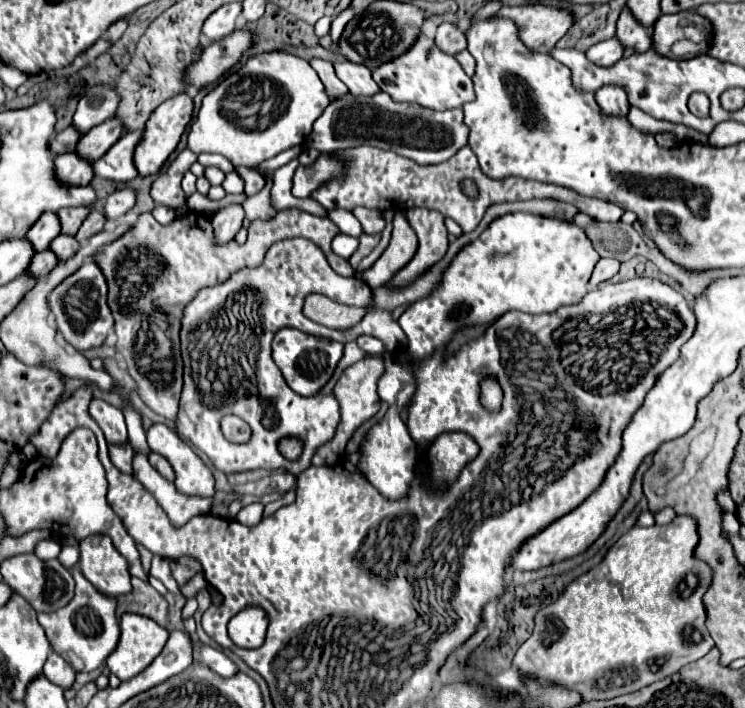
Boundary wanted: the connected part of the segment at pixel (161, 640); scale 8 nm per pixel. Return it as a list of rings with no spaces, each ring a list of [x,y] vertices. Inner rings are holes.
[[[125,614],[121,618],[119,644],[117,644],[115,652],[107,658],[107,668],[111,670],[111,674],[115,674],[122,682],[127,681],[133,676],[141,674],[155,660],[155,656],[163,650],[165,642],[167,642],[167,630],[163,630],[159,624],[155,624],[153,620],[149,620],[145,616]]]

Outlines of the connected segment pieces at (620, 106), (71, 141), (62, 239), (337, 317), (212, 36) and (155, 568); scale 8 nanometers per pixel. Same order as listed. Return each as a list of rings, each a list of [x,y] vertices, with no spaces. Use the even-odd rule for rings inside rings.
[[[611,84],[605,88],[599,88],[595,92],[595,98],[597,98],[599,108],[609,116],[625,116],[631,108],[629,98],[625,96],[625,90],[611,86]]]
[[[73,126],[65,128],[61,134],[57,134],[57,136],[51,140],[51,150],[53,150],[53,154],[61,154],[61,152],[71,152],[71,150],[75,150],[79,138],[81,138],[81,136],[79,136],[79,132],[77,132]]]
[[[59,234],[59,236],[51,242],[51,248],[53,248],[53,252],[57,254],[59,260],[67,260],[67,258],[71,258],[71,256],[79,250],[79,242],[75,240],[75,236]]]
[[[313,294],[305,300],[305,316],[329,328],[351,328],[363,314],[363,308],[343,306],[321,294]]]
[[[231,2],[225,4],[223,8],[219,8],[217,12],[213,12],[205,24],[203,24],[203,34],[209,40],[221,40],[225,36],[229,36],[235,28],[237,28],[237,16],[241,14],[241,4],[239,2]]]
[[[155,555],[152,559],[149,574],[159,579],[167,590],[174,595],[179,595],[181,593],[177,582],[172,576],[169,560],[166,558]]]

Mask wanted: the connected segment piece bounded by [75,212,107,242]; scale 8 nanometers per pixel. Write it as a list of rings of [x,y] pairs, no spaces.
[[[93,212],[93,214],[89,214],[89,216],[85,218],[85,222],[81,224],[79,232],[75,234],[75,236],[77,236],[77,240],[81,242],[81,240],[91,238],[93,234],[101,232],[101,230],[103,230],[103,226],[105,226],[105,222],[107,222],[107,218],[105,218],[105,214],[103,214],[103,212]]]

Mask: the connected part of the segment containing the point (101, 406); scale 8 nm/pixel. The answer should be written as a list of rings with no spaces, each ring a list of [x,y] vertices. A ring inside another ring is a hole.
[[[95,398],[89,406],[89,414],[93,416],[93,420],[99,424],[99,428],[103,430],[107,442],[125,442],[127,438],[127,428],[125,428],[125,418],[121,408],[115,408],[111,404],[107,404],[105,400]]]

